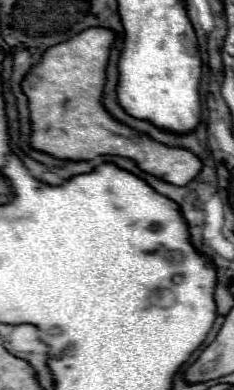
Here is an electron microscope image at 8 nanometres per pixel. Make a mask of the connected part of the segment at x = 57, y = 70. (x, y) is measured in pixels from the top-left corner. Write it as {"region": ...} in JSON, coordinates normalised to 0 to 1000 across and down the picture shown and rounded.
{"region":[[[363,74],[346,90],[321,90],[312,100],[209,121],[167,162],[132,172],[132,182],[98,197],[90,228],[115,244],[124,259],[124,290],[132,290],[132,377],[158,387],[184,387],[218,403],[269,408],[269,413],[380,413],[406,408],[415,397],[500,397],[500,403],[543,403],[560,408],[603,438],[662,449],[714,469],[739,474],[799,474],[850,438],[859,438],[859,413],[791,382],[748,382],[748,377],[705,377],[620,346],[577,341],[568,331],[500,315],[491,305],[466,300],[466,290],[432,269],[432,238],[449,218],[449,167],[466,146],[466,121],[483,110],[483,85],[466,74]]]}

